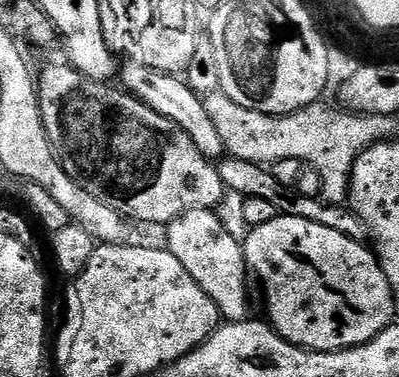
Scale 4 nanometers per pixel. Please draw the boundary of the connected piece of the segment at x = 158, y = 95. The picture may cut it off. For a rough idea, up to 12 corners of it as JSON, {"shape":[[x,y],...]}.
{"shape":[[129,61],[124,90],[182,127],[207,158],[226,154],[204,98],[184,78]]}

